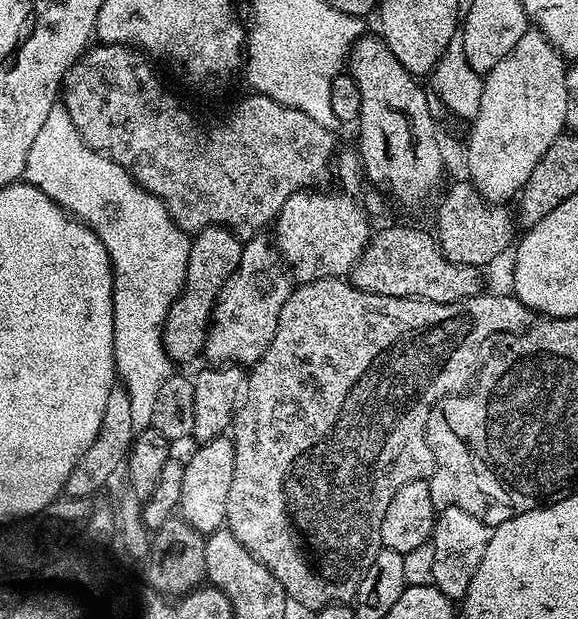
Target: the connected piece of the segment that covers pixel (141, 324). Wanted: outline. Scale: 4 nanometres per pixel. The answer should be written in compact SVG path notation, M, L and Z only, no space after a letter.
M63 104L50 108L50 116L46 116L42 129L38 131L38 137L35 138L34 144L30 144L30 156L26 156L26 168L22 178L23 181L46 192L46 196L50 196L62 209L67 210L69 215L75 216L91 228L102 240L112 261L116 377L130 396L134 428L138 432L149 429L158 392L162 384L174 374L174 363L164 347L164 325L174 300L184 288L192 238L178 228L166 204L158 196L154 196L149 190L143 190L132 179L132 175L126 173L118 163L86 144L78 128L74 128L70 112L66 112Z

